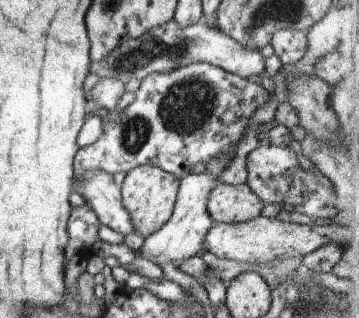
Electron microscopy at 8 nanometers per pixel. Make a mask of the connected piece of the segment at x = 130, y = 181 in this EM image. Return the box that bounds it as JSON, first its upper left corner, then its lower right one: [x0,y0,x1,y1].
[120,165,179,239]

